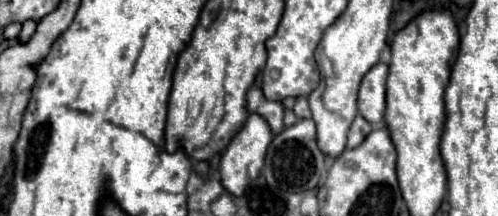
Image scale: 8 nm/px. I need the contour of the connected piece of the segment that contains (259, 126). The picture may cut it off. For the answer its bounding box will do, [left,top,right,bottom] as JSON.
[220,113,274,193]

